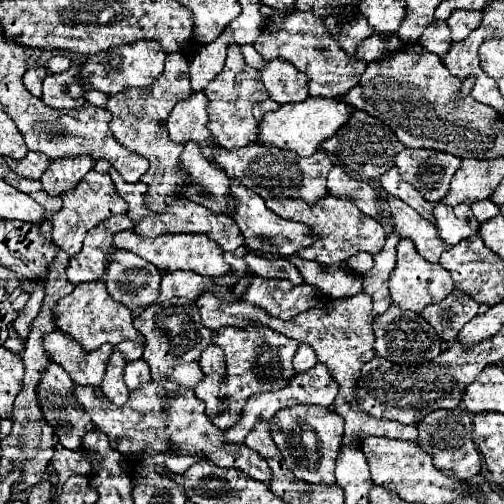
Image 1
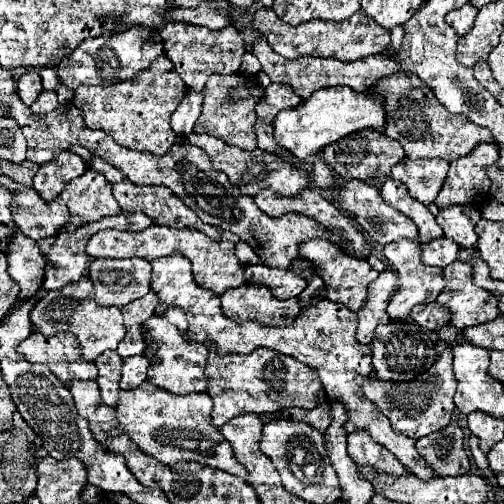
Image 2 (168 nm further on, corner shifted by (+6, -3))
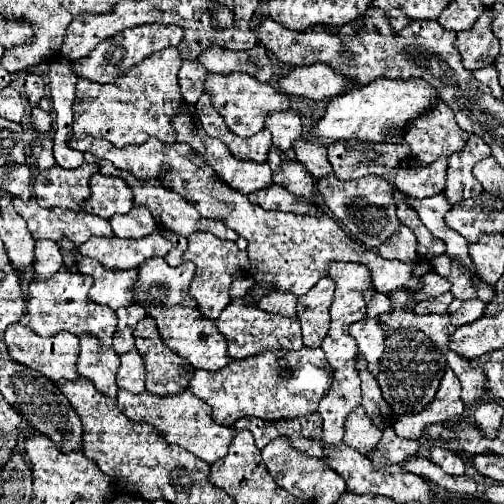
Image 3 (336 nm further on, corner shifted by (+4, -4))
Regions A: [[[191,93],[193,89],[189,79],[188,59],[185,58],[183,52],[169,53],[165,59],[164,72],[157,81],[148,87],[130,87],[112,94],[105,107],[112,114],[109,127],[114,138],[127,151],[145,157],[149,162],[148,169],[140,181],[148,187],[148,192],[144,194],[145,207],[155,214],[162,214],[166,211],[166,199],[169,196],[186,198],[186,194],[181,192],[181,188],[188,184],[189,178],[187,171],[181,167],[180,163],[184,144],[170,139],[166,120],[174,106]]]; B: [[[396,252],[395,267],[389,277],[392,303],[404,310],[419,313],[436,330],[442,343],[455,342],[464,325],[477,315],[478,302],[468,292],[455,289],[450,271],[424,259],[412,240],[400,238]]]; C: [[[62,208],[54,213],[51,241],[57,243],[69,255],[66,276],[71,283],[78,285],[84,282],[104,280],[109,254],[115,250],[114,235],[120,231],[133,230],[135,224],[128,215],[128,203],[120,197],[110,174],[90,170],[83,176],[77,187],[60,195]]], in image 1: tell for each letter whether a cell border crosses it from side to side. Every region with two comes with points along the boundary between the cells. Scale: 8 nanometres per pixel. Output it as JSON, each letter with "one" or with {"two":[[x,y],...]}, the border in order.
{"A":"one","B":{"two":[[454,287],[437,303],[426,306],[419,314]]},"C":{"two":[[124,214],[114,214],[96,224],[85,235],[80,249],[69,257]]}}

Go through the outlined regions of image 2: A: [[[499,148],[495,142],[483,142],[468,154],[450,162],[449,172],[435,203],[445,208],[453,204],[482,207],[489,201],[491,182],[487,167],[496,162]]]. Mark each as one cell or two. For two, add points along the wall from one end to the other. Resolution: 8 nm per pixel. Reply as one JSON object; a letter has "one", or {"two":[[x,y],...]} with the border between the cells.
{"A":"one"}

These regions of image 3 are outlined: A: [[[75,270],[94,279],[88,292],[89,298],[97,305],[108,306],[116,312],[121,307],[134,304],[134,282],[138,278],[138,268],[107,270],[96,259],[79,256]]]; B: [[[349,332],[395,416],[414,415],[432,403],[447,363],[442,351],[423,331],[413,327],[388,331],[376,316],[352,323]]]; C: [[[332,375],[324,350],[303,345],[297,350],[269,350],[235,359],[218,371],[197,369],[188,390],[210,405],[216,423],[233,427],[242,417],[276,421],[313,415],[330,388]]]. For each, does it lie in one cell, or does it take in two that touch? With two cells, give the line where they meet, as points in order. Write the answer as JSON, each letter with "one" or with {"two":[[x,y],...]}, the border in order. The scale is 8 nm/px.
{"A":"one","B":{"two":[[388,331],[384,339],[383,353],[378,362],[376,376]]},"C":"one"}

